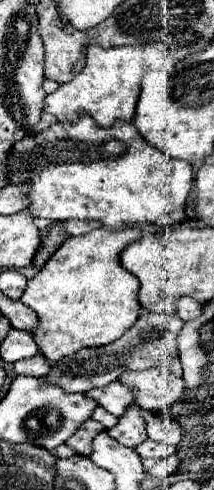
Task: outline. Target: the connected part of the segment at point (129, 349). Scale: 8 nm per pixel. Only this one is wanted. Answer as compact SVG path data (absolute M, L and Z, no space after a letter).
M141 314L139 320L125 332L119 340L101 346L101 348L87 348L81 352L75 352L73 356L65 356L57 360L57 364L51 364L51 372L43 376L47 384L57 384L65 392L89 392L93 388L107 386L115 382L125 370L129 368L149 368L151 364L161 364L171 358L175 352L177 334L183 328L183 322L177 316L167 314Z

